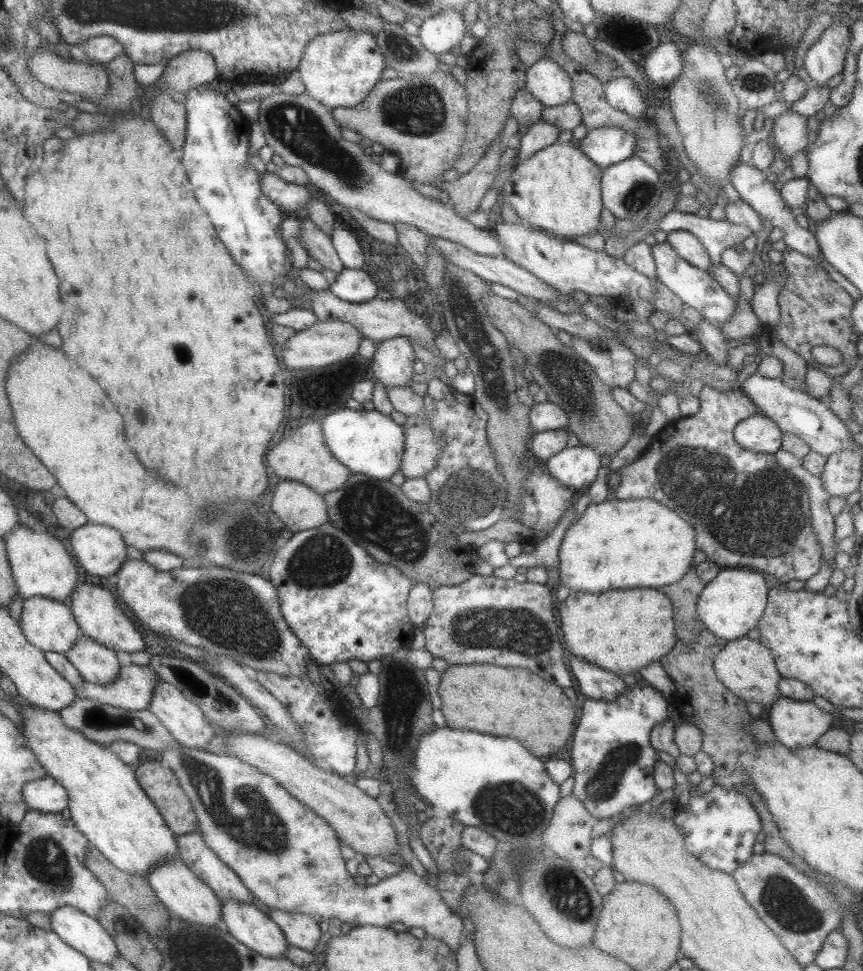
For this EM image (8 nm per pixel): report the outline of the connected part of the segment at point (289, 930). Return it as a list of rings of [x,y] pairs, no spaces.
[[[267,907],[266,915],[279,927],[289,945],[311,953],[319,942],[321,932],[317,925],[318,922],[306,914]]]

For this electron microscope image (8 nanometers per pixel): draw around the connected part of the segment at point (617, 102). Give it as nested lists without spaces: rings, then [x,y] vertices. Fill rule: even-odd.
[[[613,76],[604,84],[606,101],[617,110],[636,119],[647,119],[650,107],[630,77]]]

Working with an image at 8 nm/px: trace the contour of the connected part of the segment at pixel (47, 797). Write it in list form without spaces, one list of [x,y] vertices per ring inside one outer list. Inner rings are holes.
[[[43,776],[22,786],[22,802],[27,809],[43,813],[59,813],[67,806],[65,788],[53,778]]]

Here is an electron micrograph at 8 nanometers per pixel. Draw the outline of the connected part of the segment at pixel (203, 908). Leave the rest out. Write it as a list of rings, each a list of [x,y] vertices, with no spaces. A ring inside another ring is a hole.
[[[177,857],[167,859],[154,866],[145,876],[148,886],[153,890],[155,896],[164,904],[167,910],[173,910],[177,918],[183,918],[187,922],[196,925],[205,925],[223,928],[220,915],[222,901],[217,898],[202,880],[193,874],[183,861]]]

